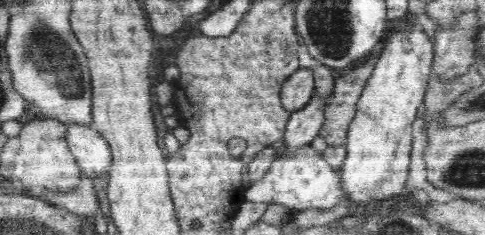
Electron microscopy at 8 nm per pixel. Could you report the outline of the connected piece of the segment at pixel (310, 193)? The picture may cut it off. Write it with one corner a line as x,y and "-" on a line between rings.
312,145
287,151
273,161
271,168
261,180
256,180
245,189
245,200
263,202
263,204
282,204
293,213
302,210
329,210
340,201
338,185
339,173
325,161
323,151
317,151

